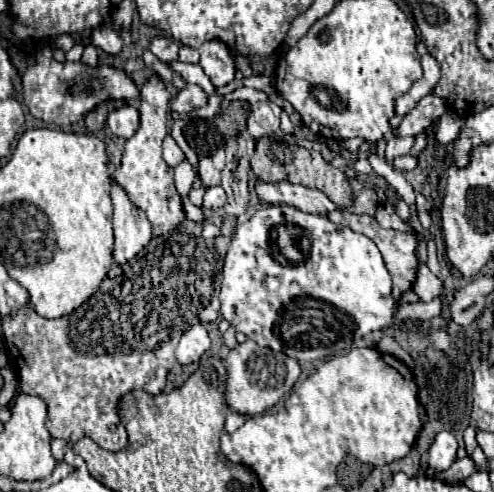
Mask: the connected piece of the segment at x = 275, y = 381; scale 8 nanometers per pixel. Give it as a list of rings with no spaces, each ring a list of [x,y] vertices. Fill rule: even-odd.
[[[247,340],[239,344],[237,348],[229,350],[229,356],[225,358],[229,366],[229,376],[227,376],[227,390],[225,390],[225,400],[229,410],[245,414],[245,416],[255,416],[263,414],[271,406],[275,406],[295,384],[295,380],[301,374],[299,362],[285,356],[283,352],[273,352],[271,348],[261,348],[257,342]]]

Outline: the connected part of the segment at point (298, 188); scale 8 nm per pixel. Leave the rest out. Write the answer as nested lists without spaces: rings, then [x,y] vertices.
[[[257,182],[255,192],[257,192],[261,202],[267,202],[267,204],[289,204],[289,206],[295,206],[295,208],[299,208],[303,212],[311,212],[311,214],[325,216],[325,214],[337,210],[337,204],[333,204],[323,192],[305,188],[301,184]]]

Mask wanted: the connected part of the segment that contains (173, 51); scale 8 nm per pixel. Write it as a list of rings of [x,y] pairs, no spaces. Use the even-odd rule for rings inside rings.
[[[157,36],[151,40],[151,48],[149,48],[161,62],[175,62],[179,56],[179,44],[175,44],[171,38],[165,36]]]

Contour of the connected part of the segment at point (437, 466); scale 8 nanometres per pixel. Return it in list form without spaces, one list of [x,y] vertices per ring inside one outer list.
[[[439,432],[429,448],[429,466],[433,470],[447,470],[457,460],[457,440],[451,432]]]

